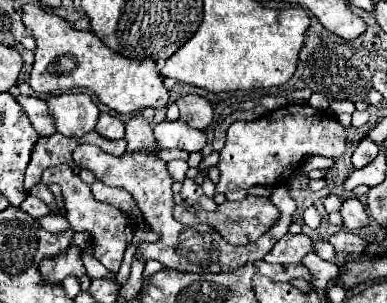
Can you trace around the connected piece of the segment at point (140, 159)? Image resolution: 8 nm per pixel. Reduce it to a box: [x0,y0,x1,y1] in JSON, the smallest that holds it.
[72,144,296,274]

